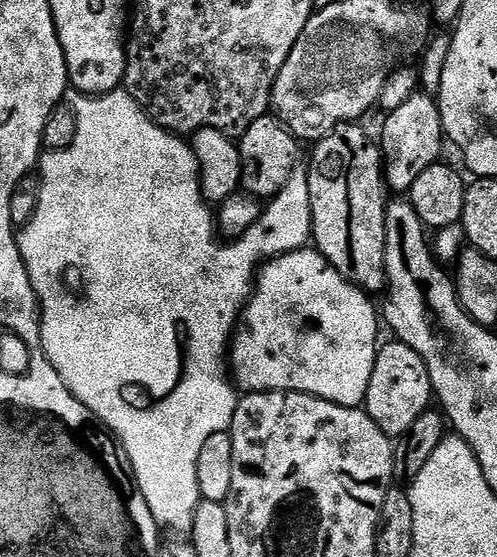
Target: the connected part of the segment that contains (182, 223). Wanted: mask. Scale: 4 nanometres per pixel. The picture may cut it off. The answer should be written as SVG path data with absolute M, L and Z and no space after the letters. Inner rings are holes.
M125 89L110 91L107 95L81 94L78 100L73 100L72 106L78 118L76 141L72 141L68 149L46 151L41 156L38 208L18 235L18 248L40 304L42 348L56 373L60 373L64 385L68 385L70 392L81 403L88 405L92 413L96 413L96 417L106 424L128 453L134 476L138 478L138 484L144 493L144 501L148 501L148 509L152 509L152 517L159 528L166 530L167 527L178 534L175 536L186 537L192 529L194 514L202 499L196 481L196 461L200 457L200 449L204 446L204 441L212 437L212 433L229 431L238 408L240 395L228 374L224 360L227 358L240 316L252 294L256 272L263 260L269 261L278 255L287 255L289 251L301 251L311 242L314 222L308 174L302 169L295 171L282 192L265 204L260 221L256 221L252 229L244 232L241 239L226 241L221 244L223 247L217 247L214 244L216 219L206 200L202 198L198 162L194 156L193 146L185 138L175 135L172 131L165 131L163 127L153 123Z

